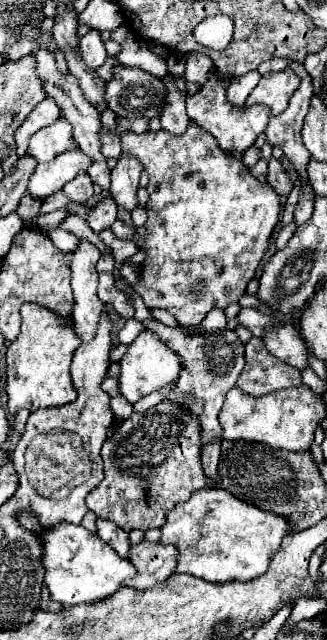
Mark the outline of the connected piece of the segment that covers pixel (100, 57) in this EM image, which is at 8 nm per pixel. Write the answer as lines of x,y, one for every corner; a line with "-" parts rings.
90,30
82,40
80,40
80,46
82,46
82,52
84,52
84,62
96,70
98,66
104,64
106,60
106,48
104,48
104,42
100,38
100,32
98,30

